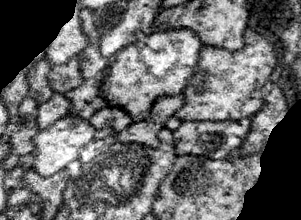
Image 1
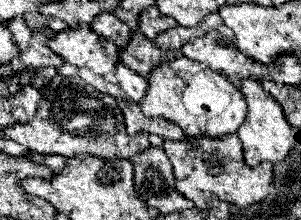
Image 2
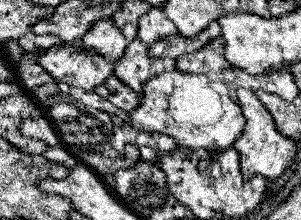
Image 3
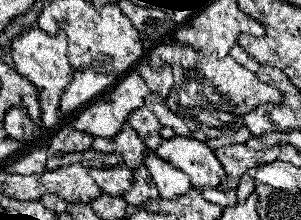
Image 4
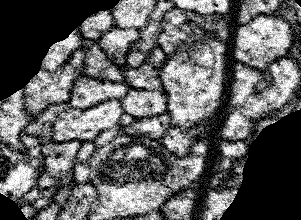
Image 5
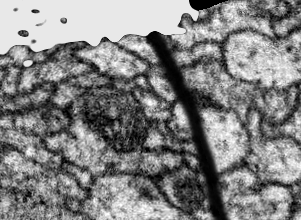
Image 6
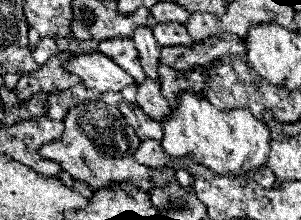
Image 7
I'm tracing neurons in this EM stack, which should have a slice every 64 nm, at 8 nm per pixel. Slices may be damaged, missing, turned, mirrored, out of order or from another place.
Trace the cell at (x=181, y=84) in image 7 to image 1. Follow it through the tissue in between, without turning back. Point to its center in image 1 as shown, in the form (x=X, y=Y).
(x=88, y=99)

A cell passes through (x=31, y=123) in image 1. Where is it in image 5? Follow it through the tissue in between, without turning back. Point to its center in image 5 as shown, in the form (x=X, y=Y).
(x=43, y=89)

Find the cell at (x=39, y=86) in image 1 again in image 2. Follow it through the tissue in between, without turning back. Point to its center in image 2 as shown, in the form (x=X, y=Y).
(x=130, y=10)

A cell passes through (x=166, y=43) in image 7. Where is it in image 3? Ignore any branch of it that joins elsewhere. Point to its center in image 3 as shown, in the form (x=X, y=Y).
(x=155, y=25)

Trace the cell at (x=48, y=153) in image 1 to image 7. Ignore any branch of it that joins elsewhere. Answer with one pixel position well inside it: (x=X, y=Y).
(x=98, y=72)

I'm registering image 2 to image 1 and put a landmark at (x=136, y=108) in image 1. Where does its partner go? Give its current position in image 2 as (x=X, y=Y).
(x=148, y=97)

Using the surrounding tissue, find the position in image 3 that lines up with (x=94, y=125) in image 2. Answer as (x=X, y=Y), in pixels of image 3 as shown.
(x=79, y=134)

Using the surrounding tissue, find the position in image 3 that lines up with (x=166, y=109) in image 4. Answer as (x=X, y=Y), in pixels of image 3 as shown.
(x=111, y=117)

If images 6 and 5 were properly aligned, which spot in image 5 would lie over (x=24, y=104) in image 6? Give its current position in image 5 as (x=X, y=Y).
(x=64, y=204)

